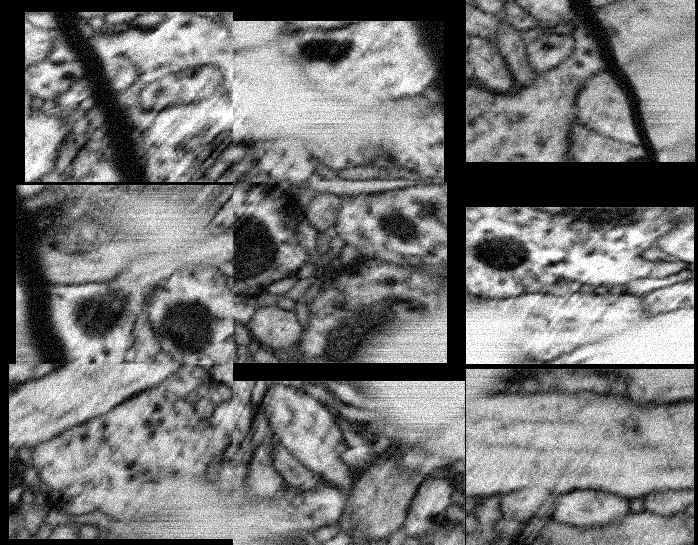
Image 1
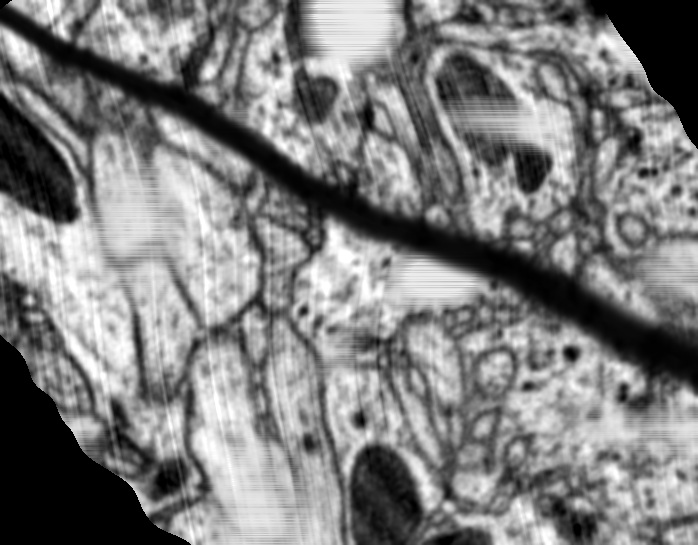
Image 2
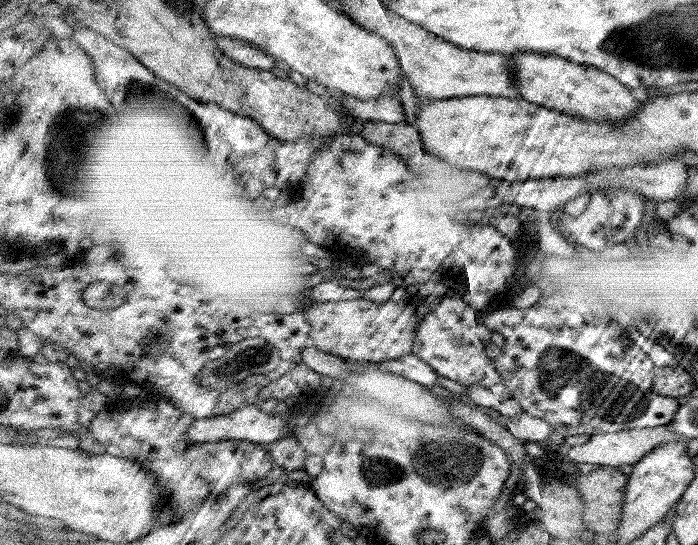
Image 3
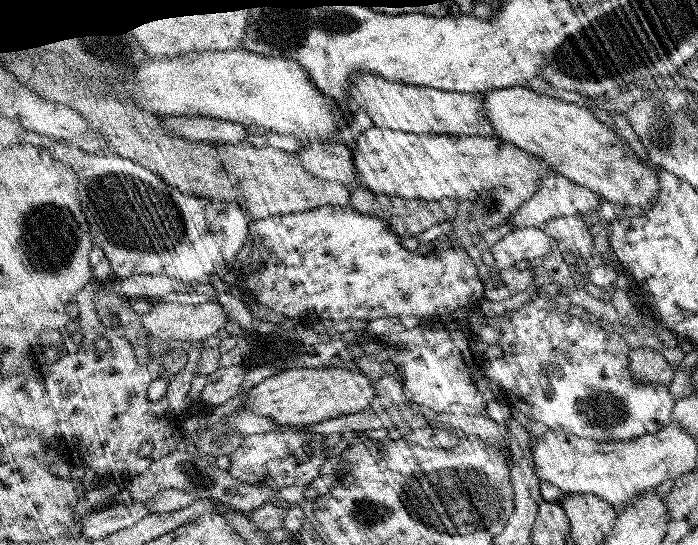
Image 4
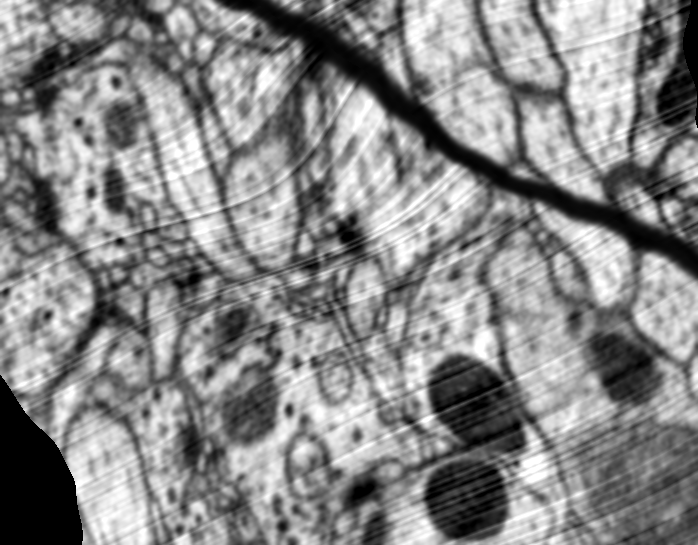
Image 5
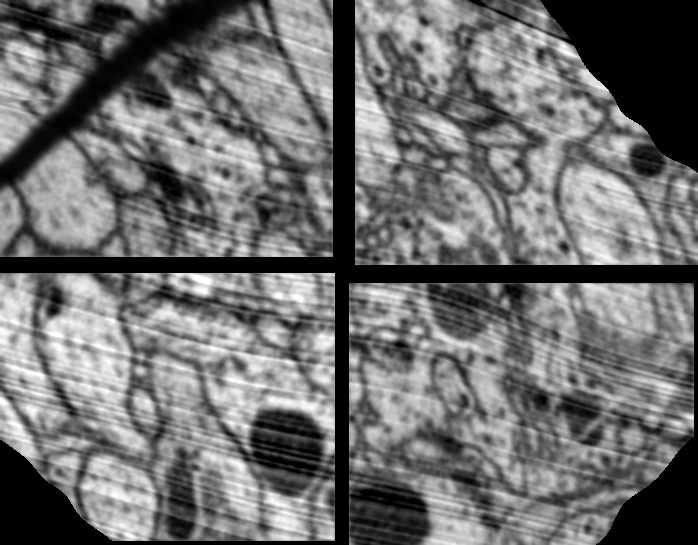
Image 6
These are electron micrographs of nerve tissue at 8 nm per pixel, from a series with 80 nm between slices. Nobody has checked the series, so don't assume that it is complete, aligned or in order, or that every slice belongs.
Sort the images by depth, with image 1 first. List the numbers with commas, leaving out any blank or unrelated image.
1, 6, 5, 3, 2, 4

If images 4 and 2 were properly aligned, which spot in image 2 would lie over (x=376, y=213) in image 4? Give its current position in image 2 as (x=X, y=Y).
(x=289, y=276)

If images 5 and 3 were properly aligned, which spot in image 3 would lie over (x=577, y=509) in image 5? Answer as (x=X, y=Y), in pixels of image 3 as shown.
(x=77, y=23)

